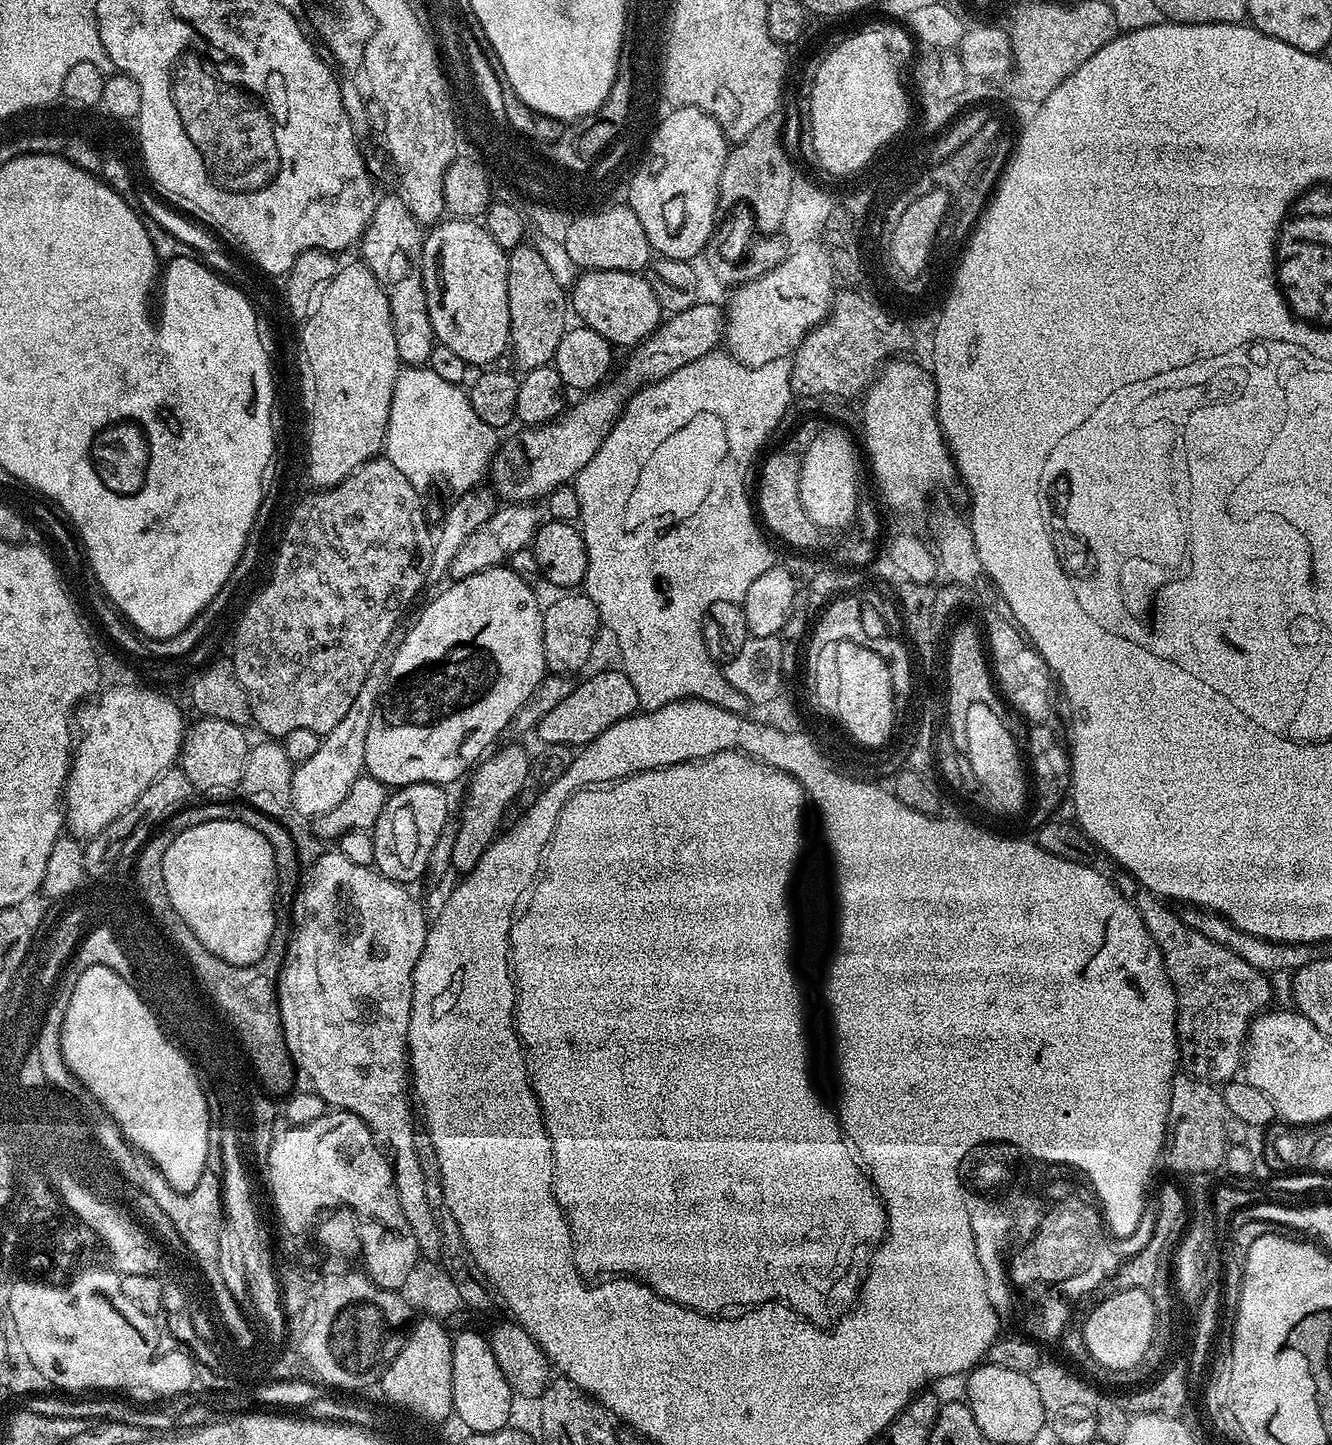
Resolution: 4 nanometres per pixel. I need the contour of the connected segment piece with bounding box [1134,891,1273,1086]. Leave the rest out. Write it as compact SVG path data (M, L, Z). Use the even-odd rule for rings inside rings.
M1141 891L1139 895L1134 900L1136 909L1162 954L1176 991L1179 1063L1187 1075L1213 1086L1223 1086L1237 1079L1246 1051L1248 1029L1273 1003L1268 976L1250 966L1250 962L1242 962L1238 954L1223 944L1216 944L1201 932L1195 932L1168 909L1171 907L1165 901L1151 892Z

